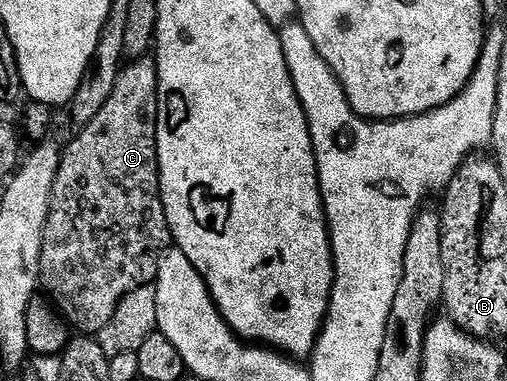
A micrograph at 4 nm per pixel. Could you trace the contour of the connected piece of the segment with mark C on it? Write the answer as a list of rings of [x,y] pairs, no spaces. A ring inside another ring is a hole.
[[[154,56],[136,57],[120,68],[113,95],[109,95],[93,123],[82,126],[76,132],[79,134],[63,149],[57,179],[53,183],[49,219],[45,223],[39,275],[54,308],[74,328],[76,325],[80,334],[100,333],[105,323],[113,319],[117,303],[121,303],[129,291],[152,284],[158,275],[158,261],[172,244],[159,190],[158,118],[159,72]]]

